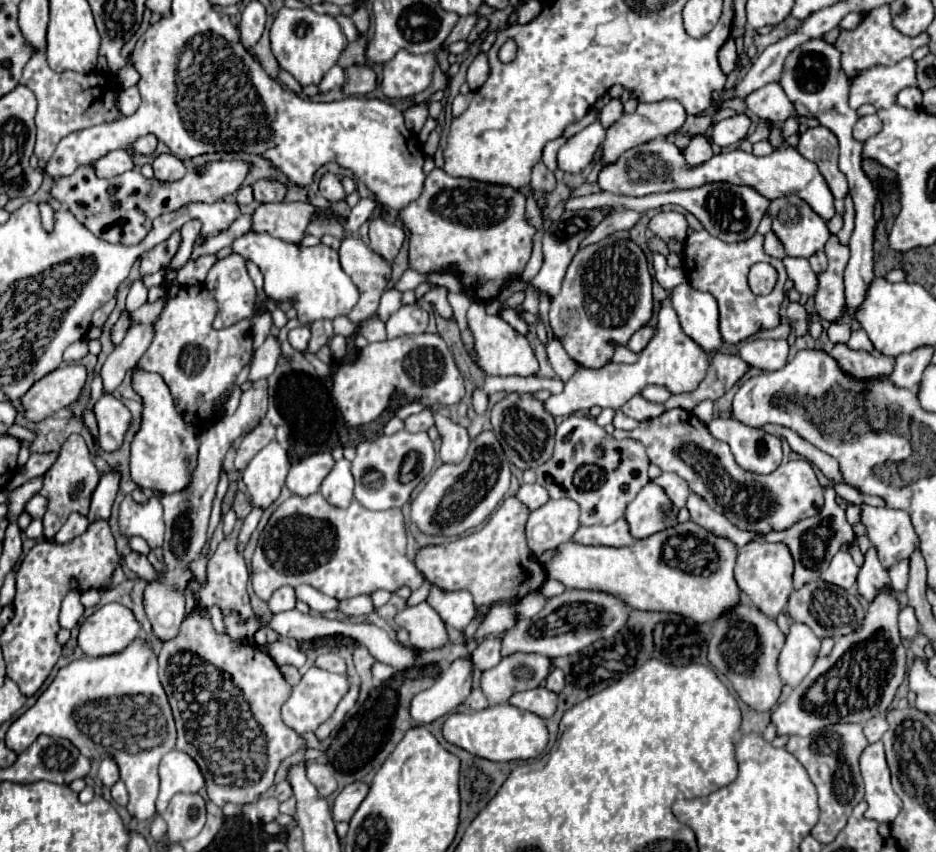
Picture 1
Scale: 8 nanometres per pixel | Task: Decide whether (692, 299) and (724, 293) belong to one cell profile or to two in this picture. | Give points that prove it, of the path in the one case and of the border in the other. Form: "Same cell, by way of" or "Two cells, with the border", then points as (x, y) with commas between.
Two cells, with the border (688, 281), (693, 285), (693, 288), (701, 292), (709, 292), (709, 294), (715, 297), (715, 300), (718, 302), (719, 330), (724, 341)

